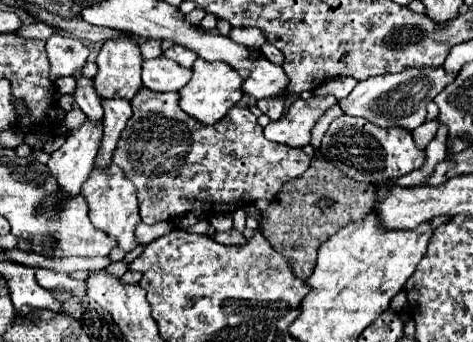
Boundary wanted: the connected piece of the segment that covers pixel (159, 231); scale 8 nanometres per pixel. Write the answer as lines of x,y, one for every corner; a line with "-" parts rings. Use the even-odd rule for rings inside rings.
138,222
136,226
136,238
138,238
138,244
150,244
154,238
160,238
168,232
172,232
174,226
170,222
158,222
158,224
144,224
144,222

